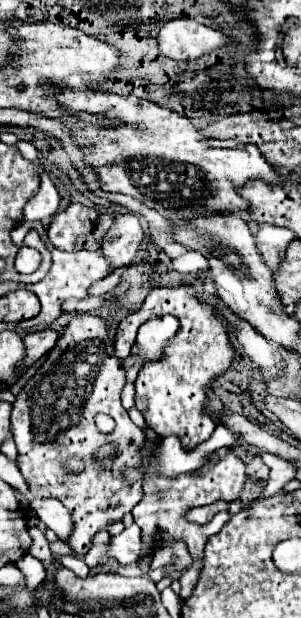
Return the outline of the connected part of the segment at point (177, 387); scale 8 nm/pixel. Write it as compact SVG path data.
M182 285L172 289L152 289L144 305L136 313L130 313L118 325L118 333L114 339L116 357L126 359L130 355L130 349L136 341L136 331L144 321L166 313L172 313L180 321L180 329L176 337L172 337L164 347L162 357L154 361L152 367L142 367L142 371L138 373L134 381L136 409L144 415L146 425L152 427L160 437L178 435L182 439L182 447L194 449L216 429L216 423L206 415L206 389L212 385L210 381L214 381L230 367L234 349L228 339L228 327L214 315L212 307L196 297L194 287Z

